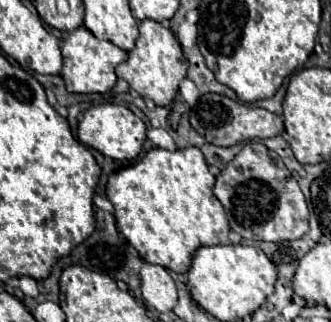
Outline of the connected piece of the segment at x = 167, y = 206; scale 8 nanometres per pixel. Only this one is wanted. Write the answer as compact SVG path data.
M152 148L140 162L110 174L106 184L106 196L114 204L118 230L146 262L164 266L172 272L188 272L192 256L200 246L228 244L230 226L220 200L214 196L214 182L216 180L208 170L204 154L198 148L184 148L174 152Z

